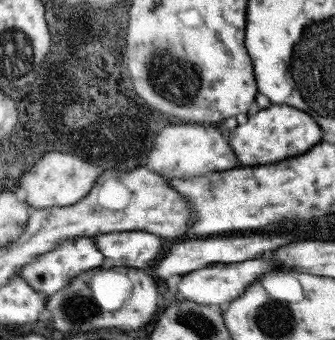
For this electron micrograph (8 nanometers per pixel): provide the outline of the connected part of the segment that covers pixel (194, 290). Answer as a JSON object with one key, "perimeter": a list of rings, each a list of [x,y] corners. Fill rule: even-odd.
{"perimeter":[[[262,256],[258,258],[265,258],[265,260],[255,258],[229,264],[217,263],[199,270],[192,270],[192,272],[181,275],[181,279],[176,285],[176,292],[181,294],[183,300],[189,300],[195,302],[195,304],[222,307],[237,298],[247,286],[253,281],[257,281],[261,275],[271,273],[273,266],[276,266],[268,257]]]}

